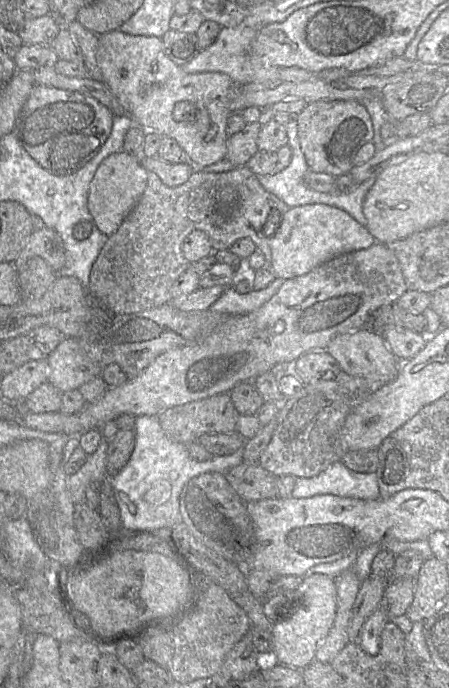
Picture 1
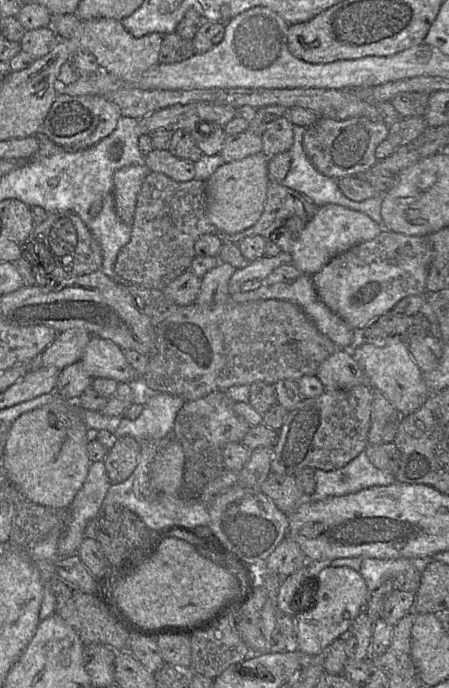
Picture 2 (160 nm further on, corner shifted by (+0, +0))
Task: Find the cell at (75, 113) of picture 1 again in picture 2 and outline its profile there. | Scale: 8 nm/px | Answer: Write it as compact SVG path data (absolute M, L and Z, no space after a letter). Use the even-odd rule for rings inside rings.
M59 92L43 122L40 133L67 151L94 146L109 135L121 117L118 106L104 96L72 96Z

